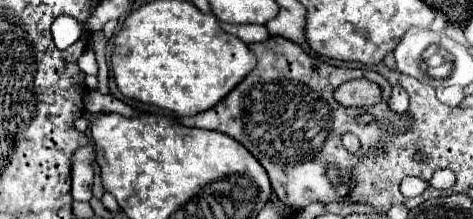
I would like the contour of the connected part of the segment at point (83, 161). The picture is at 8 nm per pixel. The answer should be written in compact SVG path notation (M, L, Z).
M82 146L72 154L72 198L78 202L88 202L92 198L94 184L94 148Z

